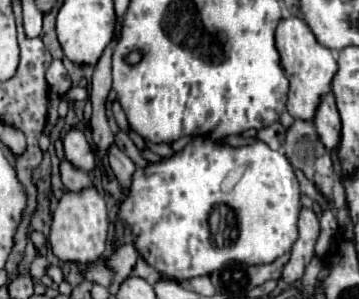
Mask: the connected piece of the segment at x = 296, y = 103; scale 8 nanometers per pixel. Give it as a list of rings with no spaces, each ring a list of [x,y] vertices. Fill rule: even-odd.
[[[291,16],[291,18],[285,18],[279,22],[275,40],[277,40],[277,50],[281,54],[281,64],[285,68],[289,84],[291,84],[287,110],[293,118],[313,120],[321,98],[331,90],[331,80],[337,74],[337,62],[331,56],[331,50],[317,42],[315,34],[305,24],[305,20],[301,20],[297,16]]]

